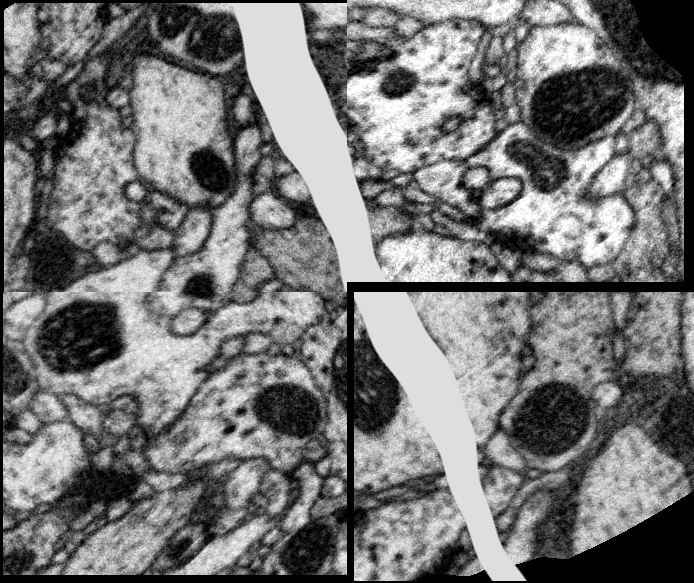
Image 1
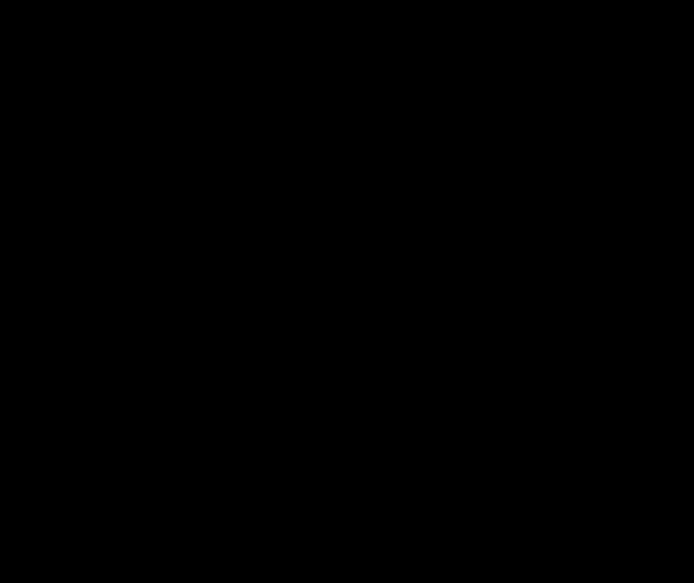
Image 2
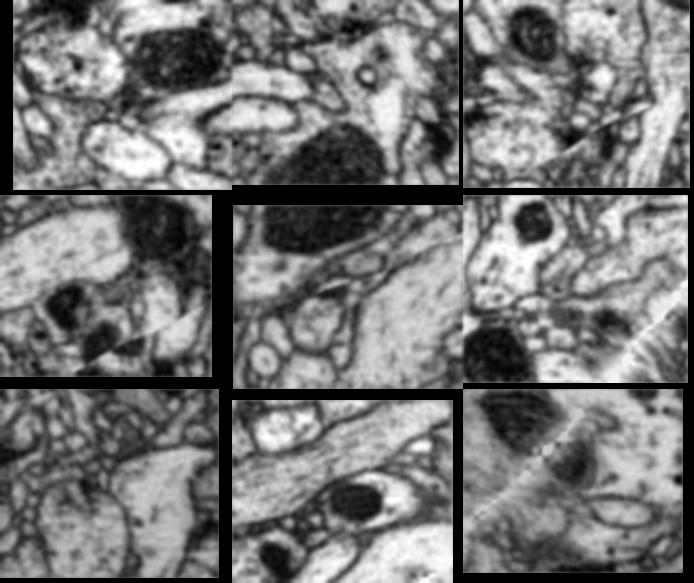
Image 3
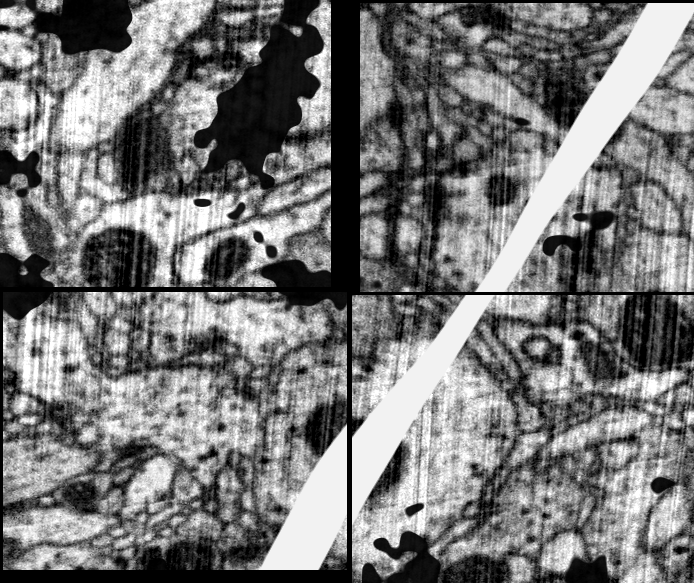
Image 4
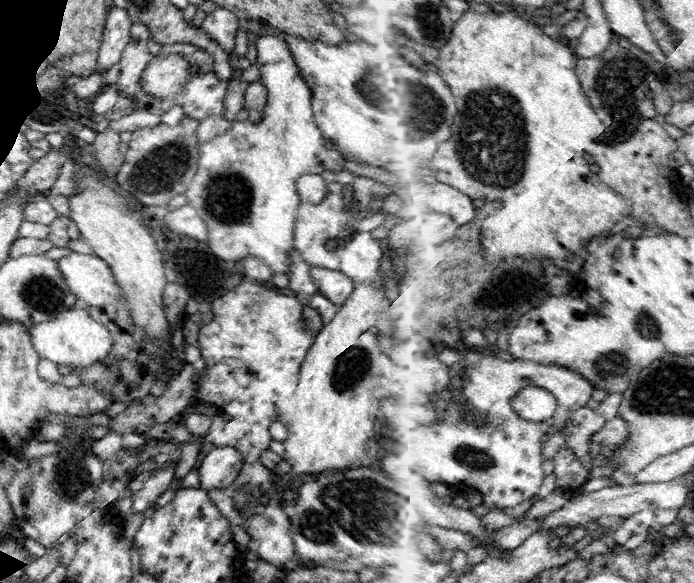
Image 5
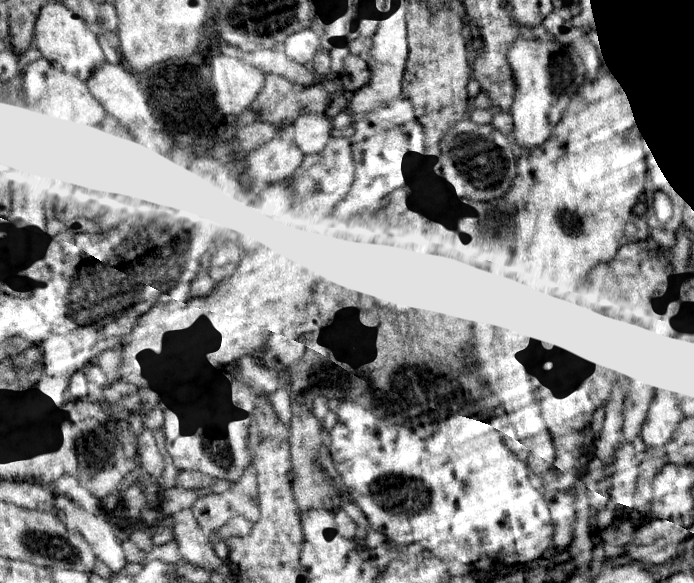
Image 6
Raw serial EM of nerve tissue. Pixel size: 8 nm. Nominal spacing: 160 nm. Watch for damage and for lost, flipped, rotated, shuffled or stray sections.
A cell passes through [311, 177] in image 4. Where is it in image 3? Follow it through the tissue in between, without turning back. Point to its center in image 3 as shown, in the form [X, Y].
[316, 319]

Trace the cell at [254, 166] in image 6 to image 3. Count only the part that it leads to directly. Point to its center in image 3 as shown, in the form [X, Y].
[275, 331]

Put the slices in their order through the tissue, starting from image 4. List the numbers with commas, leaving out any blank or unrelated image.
4, 1, 5, 6, 3

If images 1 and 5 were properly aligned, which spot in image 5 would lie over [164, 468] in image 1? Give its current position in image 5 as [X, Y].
[277, 38]

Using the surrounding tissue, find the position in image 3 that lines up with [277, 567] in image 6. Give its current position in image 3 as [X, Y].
[659, 256]

